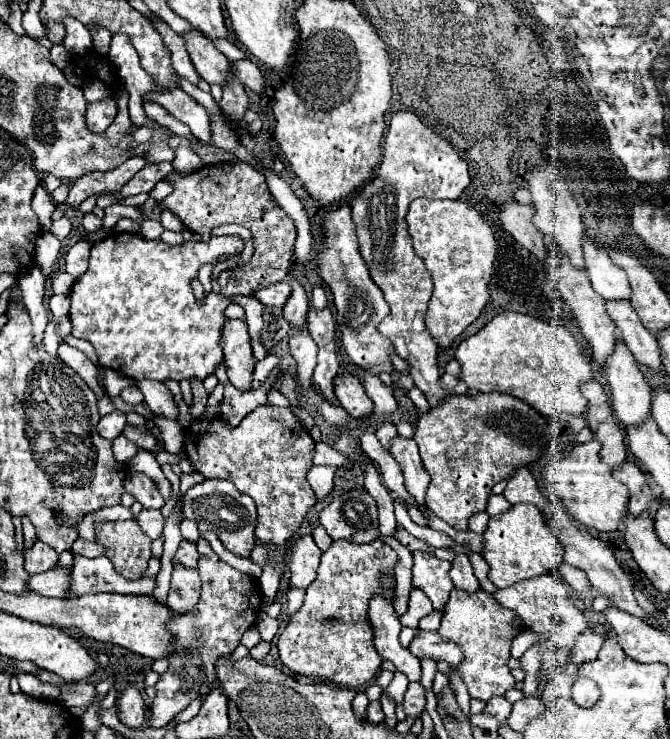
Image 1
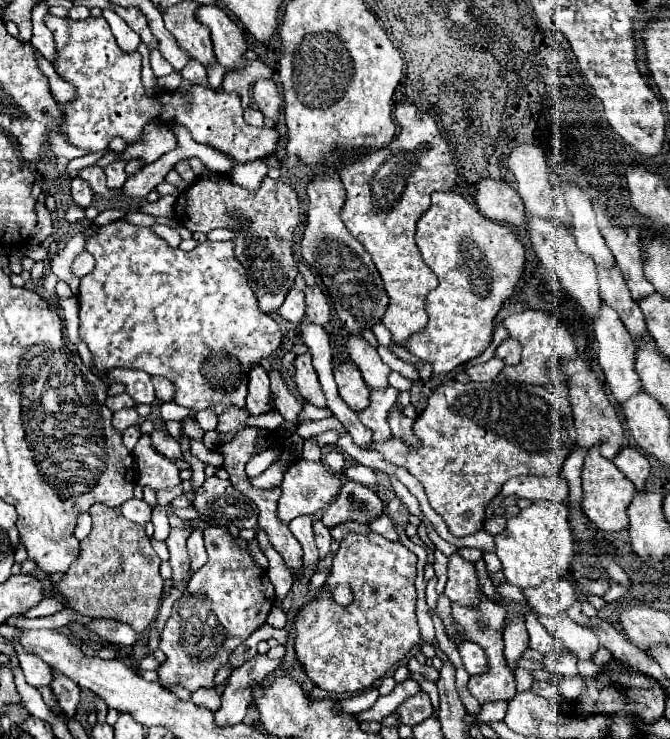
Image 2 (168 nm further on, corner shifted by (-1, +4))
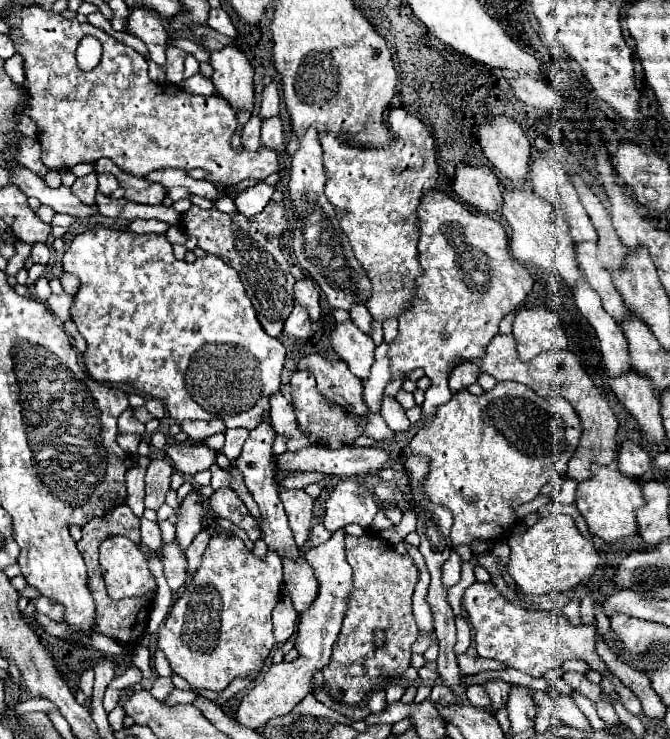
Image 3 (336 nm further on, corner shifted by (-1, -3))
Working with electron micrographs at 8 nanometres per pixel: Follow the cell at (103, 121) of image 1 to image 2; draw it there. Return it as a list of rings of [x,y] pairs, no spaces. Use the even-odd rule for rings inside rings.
[[[46,15],[44,23],[52,31],[54,43],[56,43],[54,69],[64,81],[74,85],[74,89],[76,89],[76,97],[72,101],[64,103],[64,107],[62,107],[62,125],[60,125],[62,133],[68,137],[68,143],[72,143],[74,147],[86,149],[90,153],[106,151],[108,143],[114,137],[122,137],[128,145],[132,145],[132,143],[138,143],[142,139],[146,123],[160,121],[162,125],[182,125],[182,127],[186,127],[196,143],[214,147],[216,151],[228,155],[236,165],[244,165],[244,163],[250,163],[250,161],[256,161],[256,159],[264,159],[264,157],[274,153],[278,137],[280,137],[278,131],[270,129],[270,127],[250,127],[250,125],[246,125],[244,119],[242,119],[244,109],[242,109],[240,97],[236,93],[226,93],[226,91],[216,91],[216,89],[210,89],[210,87],[192,85],[186,91],[182,91],[182,89],[164,91],[164,97],[160,93],[148,95],[144,85],[142,85],[142,79],[140,79],[140,71],[142,71],[140,53],[138,51],[124,53],[116,45],[116,39],[110,31],[110,25],[106,23],[104,17],[88,17],[86,21],[74,21],[74,19],[60,19],[60,17],[54,17],[54,15]]]

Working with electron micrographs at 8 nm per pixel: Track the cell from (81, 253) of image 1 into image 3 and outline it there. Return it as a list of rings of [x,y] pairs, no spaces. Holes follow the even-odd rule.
[[[62,272],[60,274],[60,282],[62,282],[64,292],[70,294],[70,296],[74,296],[78,292],[78,288],[80,288],[80,278],[74,276],[74,274],[70,274],[70,272]]]

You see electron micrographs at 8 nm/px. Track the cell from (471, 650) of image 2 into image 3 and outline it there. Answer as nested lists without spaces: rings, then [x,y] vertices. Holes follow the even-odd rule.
[[[498,678],[488,680],[488,682],[484,682],[484,684],[482,684],[482,688],[484,688],[484,690],[486,690],[486,694],[490,696],[490,700],[492,700],[492,708],[494,708],[494,710],[496,710],[496,708],[500,708],[500,704],[504,704],[504,702],[508,700],[510,684],[508,684],[508,682],[504,682],[504,680],[498,680]]]

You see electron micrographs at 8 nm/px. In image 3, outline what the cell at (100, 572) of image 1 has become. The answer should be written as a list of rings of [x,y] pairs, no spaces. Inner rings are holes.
[[[170,542],[162,550],[162,556],[164,556],[164,576],[166,576],[172,592],[176,592],[176,590],[180,590],[180,586],[186,580],[186,568],[188,568],[186,556],[182,556],[182,550],[174,542]]]

